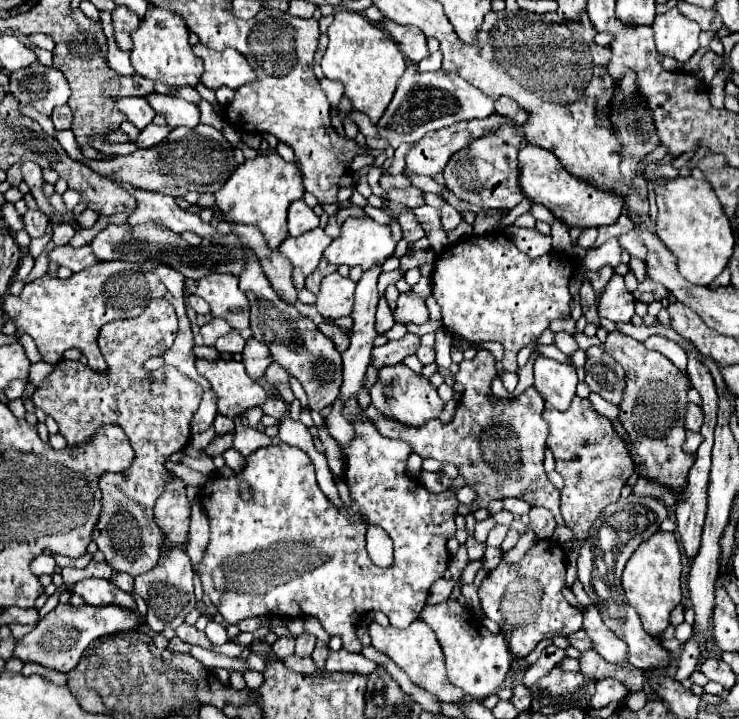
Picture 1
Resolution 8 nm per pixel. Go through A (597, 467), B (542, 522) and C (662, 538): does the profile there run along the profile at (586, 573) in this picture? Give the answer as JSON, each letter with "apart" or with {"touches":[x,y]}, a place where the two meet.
{"A":{"touches":[598,516]},"B":"apart","C":{"touches":[624,589]}}

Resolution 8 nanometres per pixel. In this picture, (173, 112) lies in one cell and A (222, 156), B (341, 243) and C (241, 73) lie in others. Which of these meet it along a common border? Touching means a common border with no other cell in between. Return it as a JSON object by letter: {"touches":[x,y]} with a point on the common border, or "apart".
{"A":{"touches":[186,126]},"B":"apart","C":"apart"}

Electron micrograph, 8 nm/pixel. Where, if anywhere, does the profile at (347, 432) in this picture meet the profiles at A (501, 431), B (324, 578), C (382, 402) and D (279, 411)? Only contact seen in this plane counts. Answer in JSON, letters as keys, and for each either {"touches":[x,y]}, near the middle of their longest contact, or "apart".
{"A":{"touches":[343,416]},"B":{"touches":[354,436]},"C":"apart","D":"apart"}

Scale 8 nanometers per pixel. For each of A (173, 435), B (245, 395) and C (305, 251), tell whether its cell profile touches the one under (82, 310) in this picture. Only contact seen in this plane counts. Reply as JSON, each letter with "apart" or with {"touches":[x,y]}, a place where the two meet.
{"A":{"touches":[153,356]},"B":{"touches":[208,382]},"C":"apart"}

